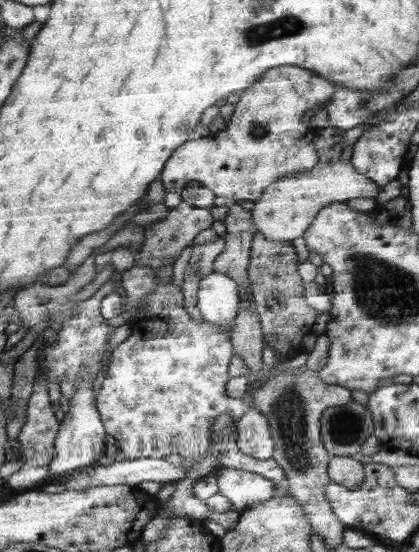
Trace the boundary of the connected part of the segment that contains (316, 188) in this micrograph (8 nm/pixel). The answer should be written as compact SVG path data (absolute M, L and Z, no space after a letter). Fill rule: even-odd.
M338 160L336 163L316 164L314 169L308 169L304 173L292 173L282 177L266 189L262 197L255 202L251 213L254 215L256 229L269 240L291 242L303 237L323 208L356 197L375 198L378 193L379 186L371 178L359 173L351 162Z

